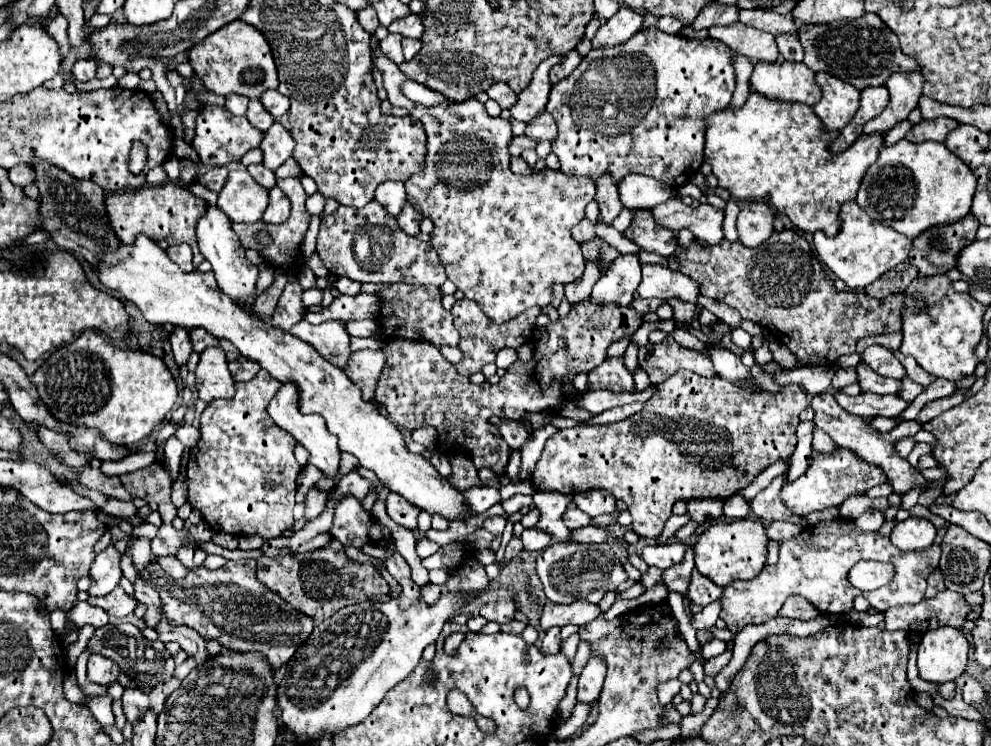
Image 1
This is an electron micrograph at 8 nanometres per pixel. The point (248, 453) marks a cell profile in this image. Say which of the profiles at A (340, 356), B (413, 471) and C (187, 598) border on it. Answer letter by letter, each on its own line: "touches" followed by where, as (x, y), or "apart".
A: apart
B: touches (271, 374)
C: apart

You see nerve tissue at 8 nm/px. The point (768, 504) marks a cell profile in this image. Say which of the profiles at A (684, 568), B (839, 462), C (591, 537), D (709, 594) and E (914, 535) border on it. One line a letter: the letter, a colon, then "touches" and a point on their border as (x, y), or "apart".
A: apart
B: touches (785, 504)
C: apart
D: apart
E: apart

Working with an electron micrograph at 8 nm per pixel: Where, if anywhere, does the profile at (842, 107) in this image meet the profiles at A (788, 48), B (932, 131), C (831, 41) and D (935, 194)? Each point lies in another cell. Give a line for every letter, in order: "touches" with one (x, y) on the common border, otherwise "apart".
A: apart
B: apart
C: touches (840, 79)
D: apart

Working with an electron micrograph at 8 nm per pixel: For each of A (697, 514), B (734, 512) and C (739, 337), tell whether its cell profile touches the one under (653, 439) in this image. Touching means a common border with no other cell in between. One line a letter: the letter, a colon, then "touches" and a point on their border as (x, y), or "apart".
A: touches (706, 498)
B: touches (733, 494)
C: apart

